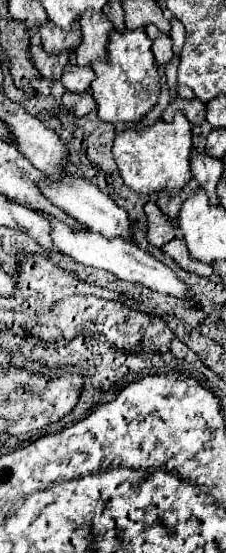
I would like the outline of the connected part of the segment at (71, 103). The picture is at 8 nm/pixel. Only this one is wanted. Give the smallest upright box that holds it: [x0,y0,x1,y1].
[62,92,94,118]

